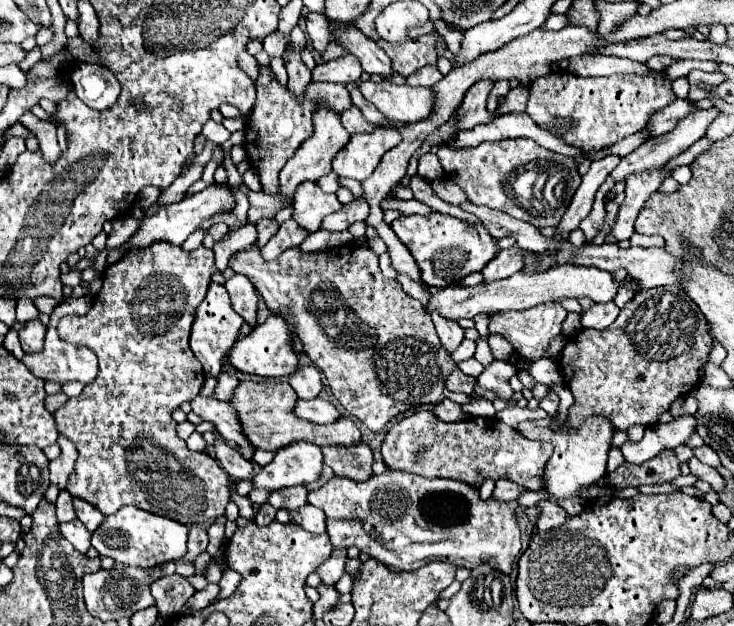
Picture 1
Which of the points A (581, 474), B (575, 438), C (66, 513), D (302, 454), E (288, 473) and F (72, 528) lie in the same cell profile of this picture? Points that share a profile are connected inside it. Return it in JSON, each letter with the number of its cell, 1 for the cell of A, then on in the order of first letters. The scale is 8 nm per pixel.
{"A":1,"B":1,"C":2,"D":3,"E":3,"F":4}

